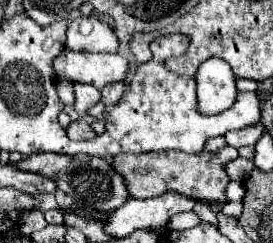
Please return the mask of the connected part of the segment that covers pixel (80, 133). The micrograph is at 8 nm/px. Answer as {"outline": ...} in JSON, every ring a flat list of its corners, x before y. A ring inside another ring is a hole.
{"outline":[[79,119,79,121,71,121,71,123,69,123,69,127,67,127,67,137,69,137,69,139,75,139,75,141,89,141,89,139,95,139,97,133,93,131,93,127,91,127,87,121]]}

